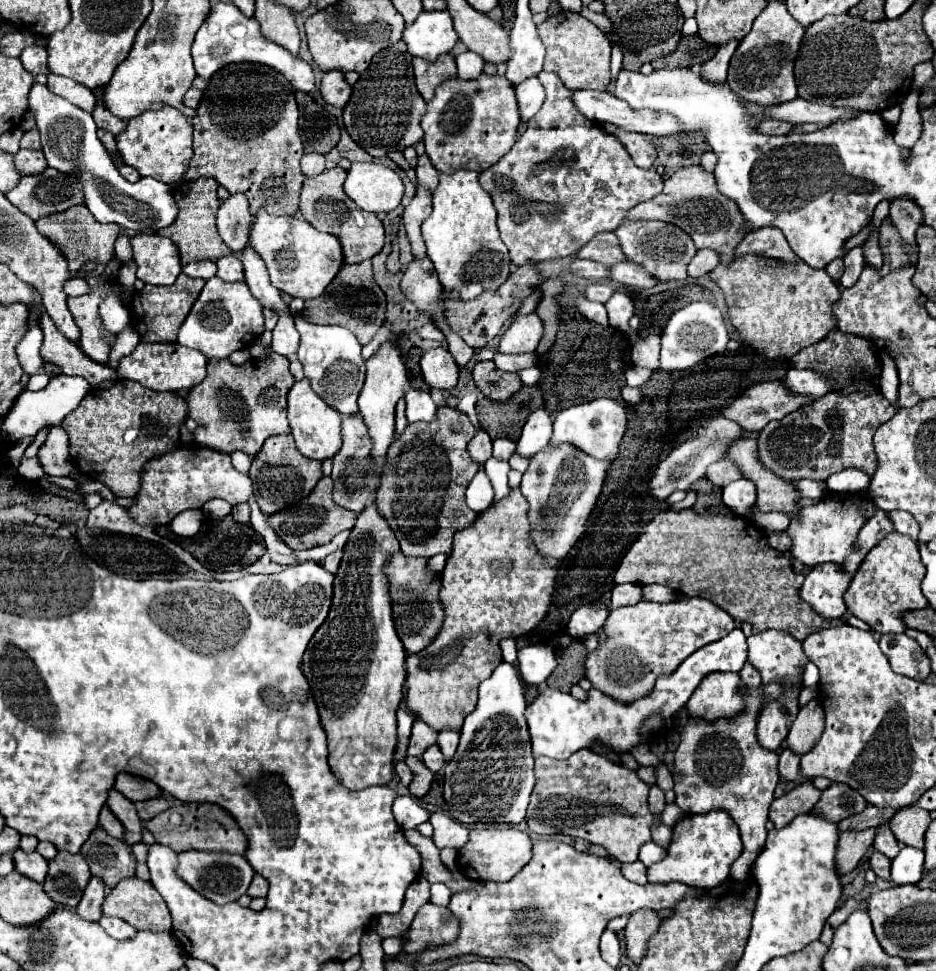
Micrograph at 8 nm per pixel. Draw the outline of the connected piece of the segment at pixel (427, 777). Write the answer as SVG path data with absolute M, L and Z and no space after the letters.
M405 757L405 763L409 765L409 769L413 771L413 781L409 785L409 791L415 795L415 797L423 797L429 787L431 787L431 781L433 781L433 773L425 767L425 763L417 757Z

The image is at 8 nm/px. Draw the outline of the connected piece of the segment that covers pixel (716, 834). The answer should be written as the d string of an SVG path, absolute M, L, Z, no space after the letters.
M709 811L707 815L685 815L673 827L673 839L667 847L667 857L647 869L649 883L681 881L697 889L713 889L729 877L733 861L741 855L741 837L735 821L727 811Z

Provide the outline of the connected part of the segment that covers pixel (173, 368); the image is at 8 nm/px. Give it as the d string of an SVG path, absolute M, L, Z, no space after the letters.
M139 343L131 355L123 357L117 367L121 379L139 381L153 391L179 391L191 389L205 379L207 359L201 351L183 347L179 343Z

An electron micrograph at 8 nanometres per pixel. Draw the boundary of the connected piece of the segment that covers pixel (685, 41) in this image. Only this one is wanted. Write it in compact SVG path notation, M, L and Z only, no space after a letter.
M689 35L679 41L675 53L671 53L669 57L655 59L651 65L655 71L663 69L663 67L693 67L693 65L701 65L707 59L711 59L711 55L715 55L715 51L717 51L717 47L705 43L699 35Z

